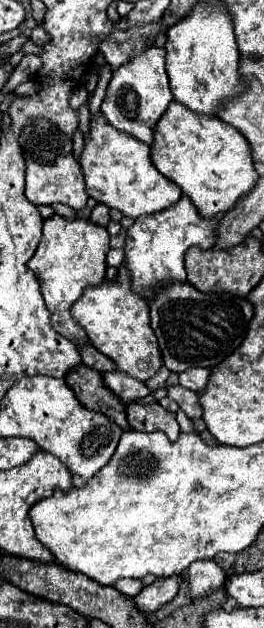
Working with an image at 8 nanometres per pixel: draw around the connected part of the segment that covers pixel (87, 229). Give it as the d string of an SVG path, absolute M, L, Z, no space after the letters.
M52 215L44 221L42 239L38 251L30 259L30 269L42 281L42 295L46 299L46 307L52 313L52 327L70 339L72 343L88 343L86 331L72 319L72 305L78 301L88 287L96 287L104 281L106 275L106 253L110 251L110 235L106 227L92 223L90 219L64 219L60 215Z

